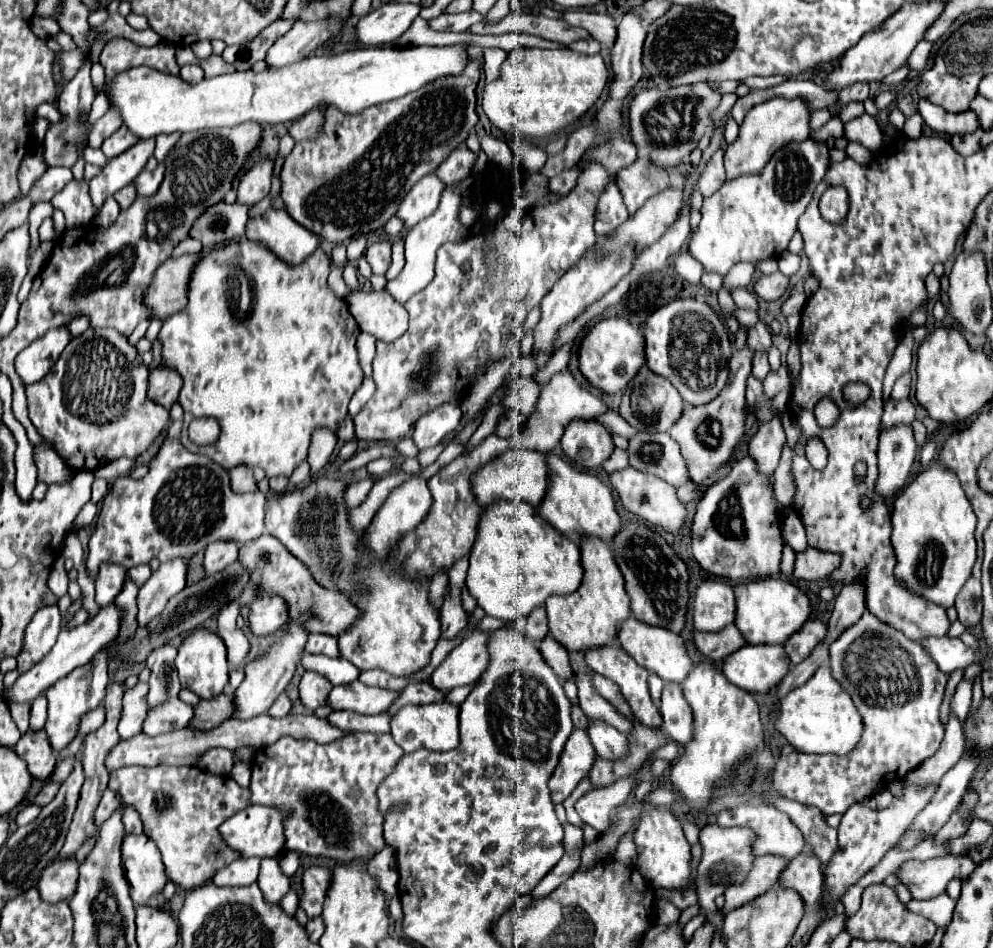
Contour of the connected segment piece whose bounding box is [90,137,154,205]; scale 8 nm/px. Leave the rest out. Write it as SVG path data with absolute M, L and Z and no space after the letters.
M154 137L140 139L136 147L124 151L116 159L110 159L104 169L90 181L90 195L96 205L102 205L106 197L114 195L114 191L132 183L132 179L144 169L146 161L154 153Z

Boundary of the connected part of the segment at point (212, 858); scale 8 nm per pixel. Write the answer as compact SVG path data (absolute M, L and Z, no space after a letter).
M130 765L130 767L114 769L110 773L110 785L108 787L120 793L124 807L134 805L138 809L142 823L144 823L144 835L150 837L162 853L166 877L172 883L176 883L180 889L190 891L190 889L202 887L204 883L208 883L216 875L216 871L220 871L222 867L228 867L232 861L240 859L240 853L236 849L232 849L218 831L218 827L226 819L230 819L234 813L238 813L250 805L250 789L240 787L232 777L212 775L200 767L172 767L172 765L140 767L140 765Z

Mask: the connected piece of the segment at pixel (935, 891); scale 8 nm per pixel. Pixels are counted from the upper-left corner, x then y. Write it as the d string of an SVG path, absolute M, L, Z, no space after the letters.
M948 855L928 861L908 861L900 867L898 875L912 891L912 899L932 899L944 893L944 887L952 879L968 879L976 863L968 855Z

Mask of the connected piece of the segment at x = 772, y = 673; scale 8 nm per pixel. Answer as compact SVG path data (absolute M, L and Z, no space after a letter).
M744 645L722 661L724 677L750 693L766 693L788 673L782 645Z

